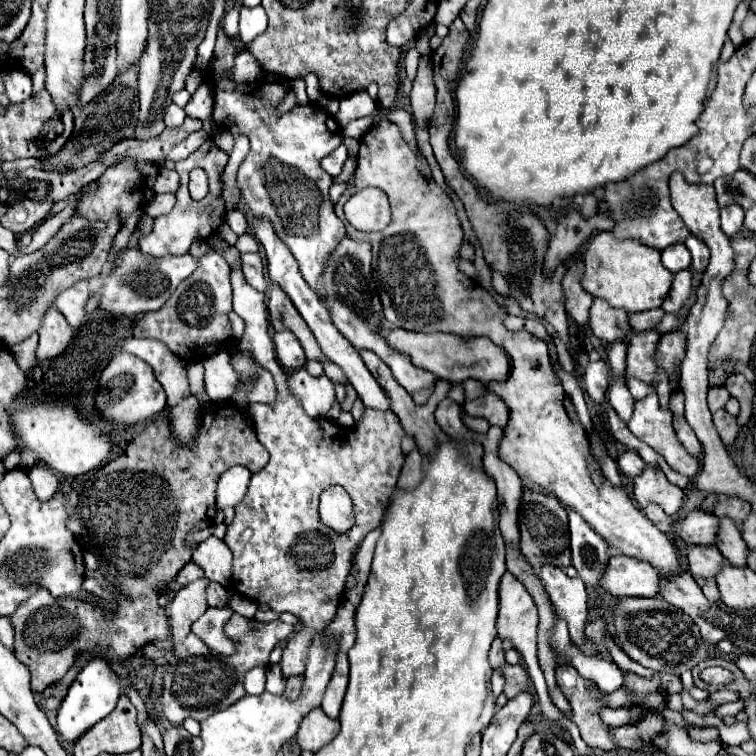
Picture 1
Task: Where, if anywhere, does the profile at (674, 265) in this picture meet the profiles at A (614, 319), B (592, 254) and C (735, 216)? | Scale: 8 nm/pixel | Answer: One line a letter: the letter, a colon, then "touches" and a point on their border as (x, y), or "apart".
A: apart
B: touches (663, 265)
C: apart

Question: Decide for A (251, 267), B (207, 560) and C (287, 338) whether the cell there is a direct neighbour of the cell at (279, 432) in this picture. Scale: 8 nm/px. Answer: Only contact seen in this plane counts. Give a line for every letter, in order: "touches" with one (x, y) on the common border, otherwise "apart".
A: touches (248, 282)
B: touches (231, 561)
C: touches (276, 355)

